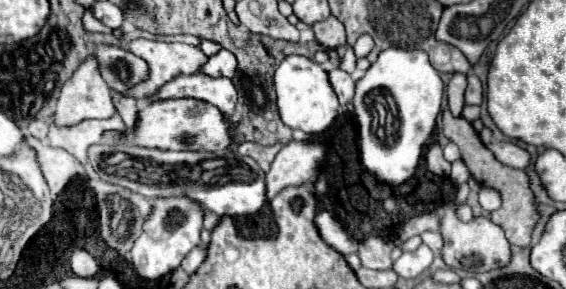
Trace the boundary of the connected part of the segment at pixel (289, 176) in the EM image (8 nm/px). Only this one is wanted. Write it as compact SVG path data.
M290 141L276 155L272 169L266 173L268 197L272 199L286 187L304 185L326 157L326 143L320 141Z

